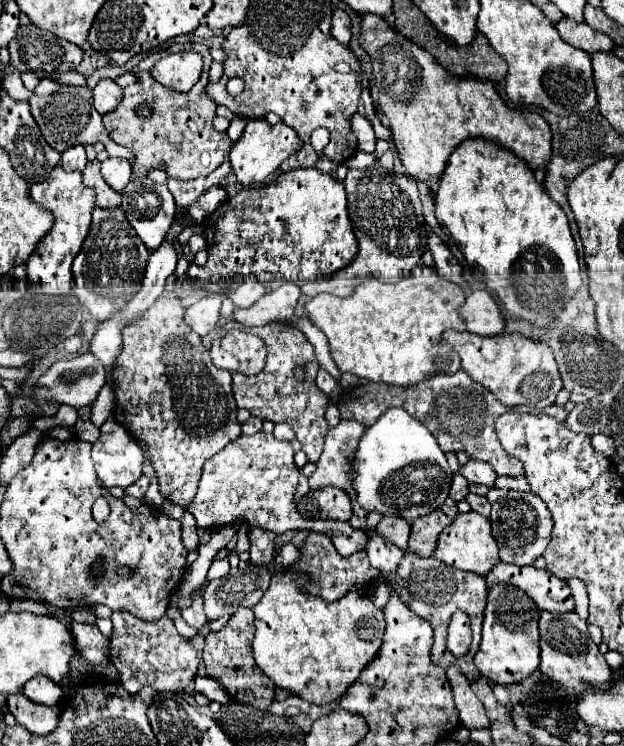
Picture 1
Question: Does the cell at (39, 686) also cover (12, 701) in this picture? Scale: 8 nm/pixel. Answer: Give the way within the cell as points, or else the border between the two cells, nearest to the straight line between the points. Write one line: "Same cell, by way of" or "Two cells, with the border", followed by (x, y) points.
Two cells, with the border (22, 691), (27, 698), (39, 704), (52, 707), (60, 706)

